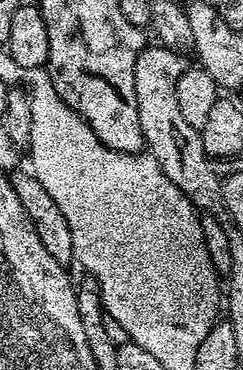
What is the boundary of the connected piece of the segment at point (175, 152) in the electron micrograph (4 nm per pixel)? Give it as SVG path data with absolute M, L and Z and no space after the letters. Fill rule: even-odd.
M147 47L135 59L135 103L139 107L139 127L143 127L145 149L159 163L163 175L183 191L198 211L213 211L221 205L222 178L214 171L207 151L203 151L200 132L183 119L176 98L176 83L187 70L181 61L153 61L152 48Z

